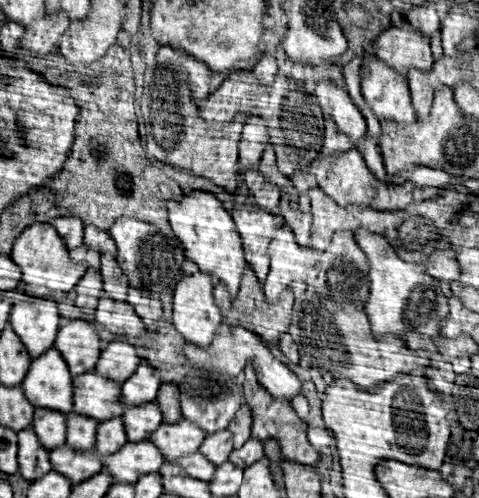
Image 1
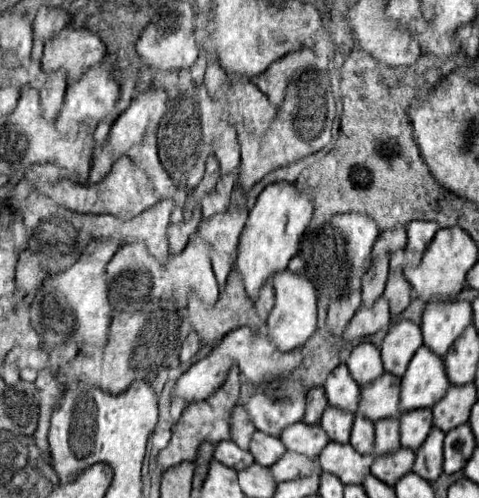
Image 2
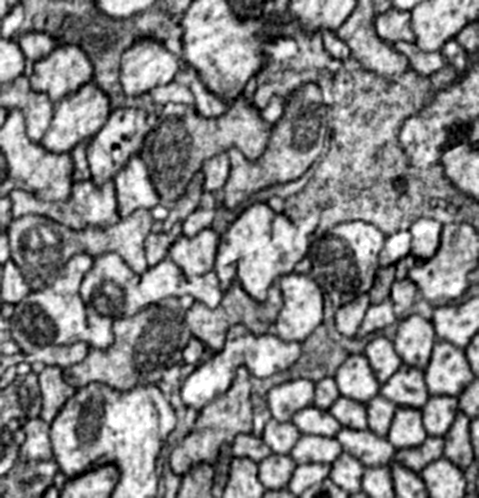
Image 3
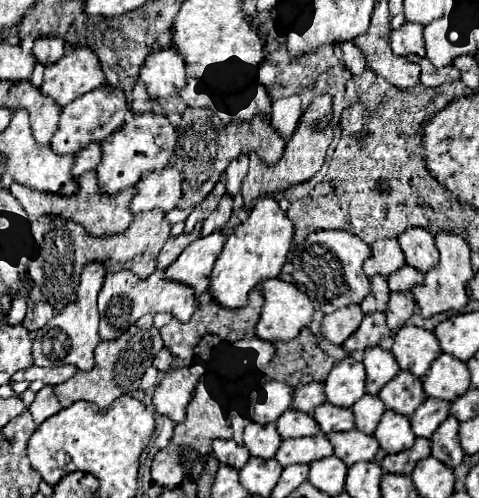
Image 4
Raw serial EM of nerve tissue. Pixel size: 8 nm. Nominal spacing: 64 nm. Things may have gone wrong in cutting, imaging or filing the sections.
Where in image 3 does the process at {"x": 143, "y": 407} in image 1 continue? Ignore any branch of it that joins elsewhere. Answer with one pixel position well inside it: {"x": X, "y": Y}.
{"x": 353, "y": 414}

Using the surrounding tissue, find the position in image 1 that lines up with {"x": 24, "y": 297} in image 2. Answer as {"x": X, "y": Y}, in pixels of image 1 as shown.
{"x": 452, "y": 291}

